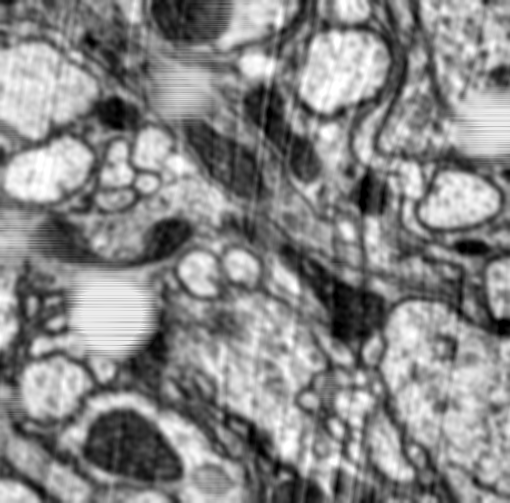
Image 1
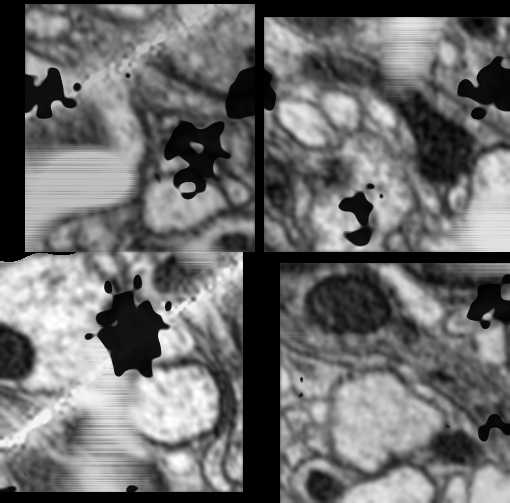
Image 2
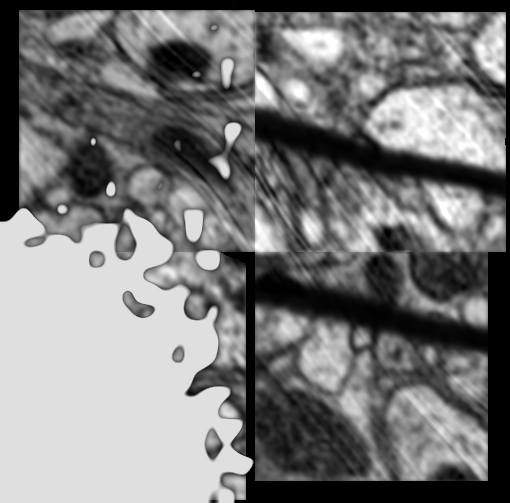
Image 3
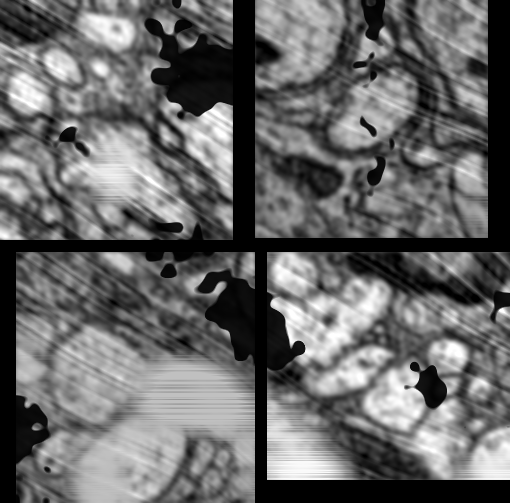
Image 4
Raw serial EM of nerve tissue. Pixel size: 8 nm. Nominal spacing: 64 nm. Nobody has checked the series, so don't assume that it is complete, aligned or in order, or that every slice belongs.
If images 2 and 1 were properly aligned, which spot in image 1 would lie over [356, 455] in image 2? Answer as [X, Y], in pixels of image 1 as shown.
[17, 122]

